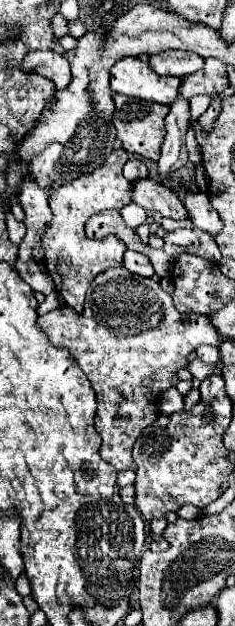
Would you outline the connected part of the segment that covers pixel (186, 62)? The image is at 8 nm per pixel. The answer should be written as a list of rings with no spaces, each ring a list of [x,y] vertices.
[[[163,51],[157,55],[151,55],[149,61],[151,69],[159,75],[175,75],[175,77],[185,77],[191,75],[199,69],[203,69],[205,59],[199,57],[197,53],[179,53],[179,51]]]

